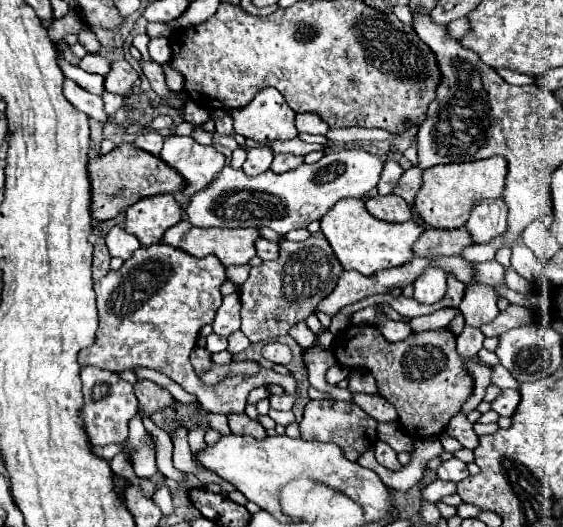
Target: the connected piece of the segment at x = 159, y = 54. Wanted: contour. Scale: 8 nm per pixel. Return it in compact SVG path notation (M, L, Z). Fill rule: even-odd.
M159 37L159 39L151 39L149 41L149 55L153 61L157 63L167 63L171 59L171 47L169 47L169 41L165 37Z

